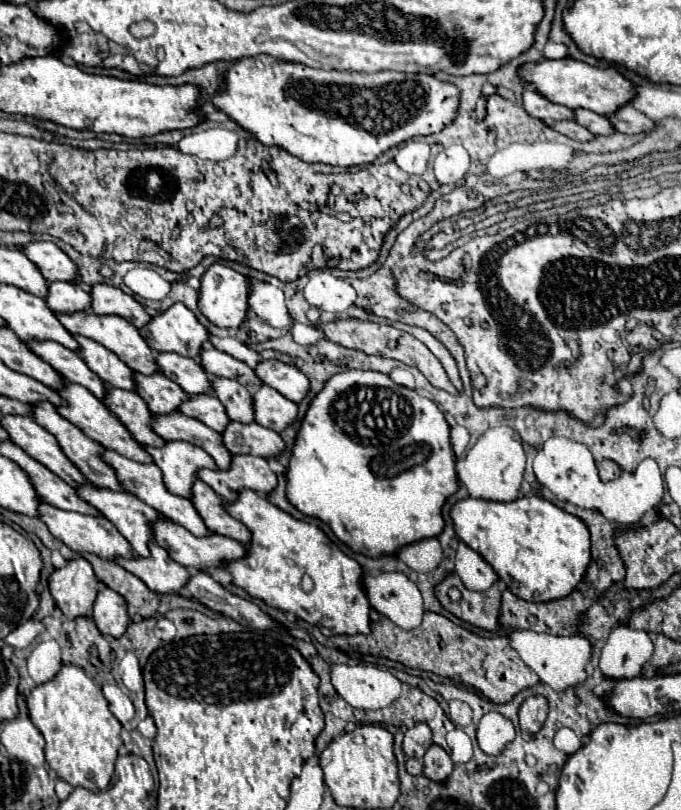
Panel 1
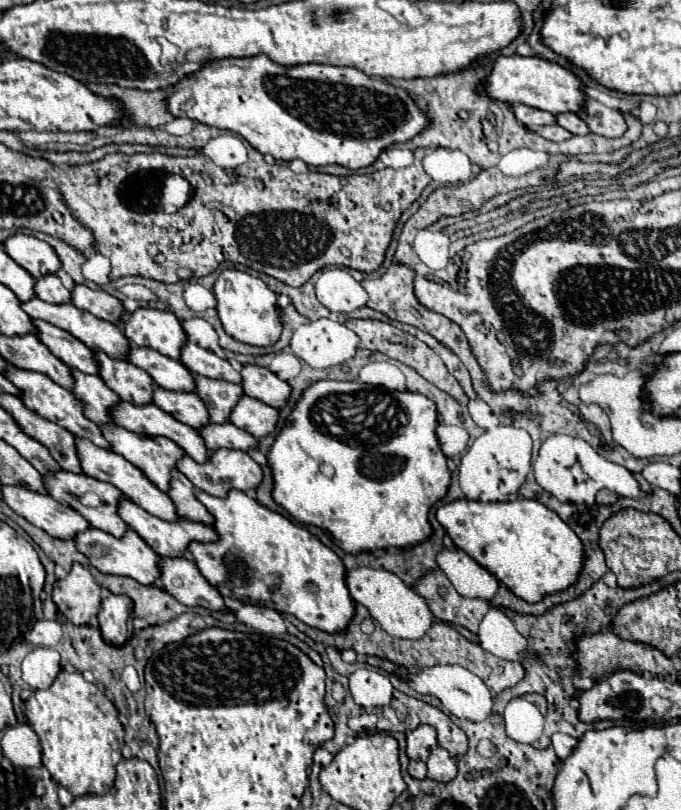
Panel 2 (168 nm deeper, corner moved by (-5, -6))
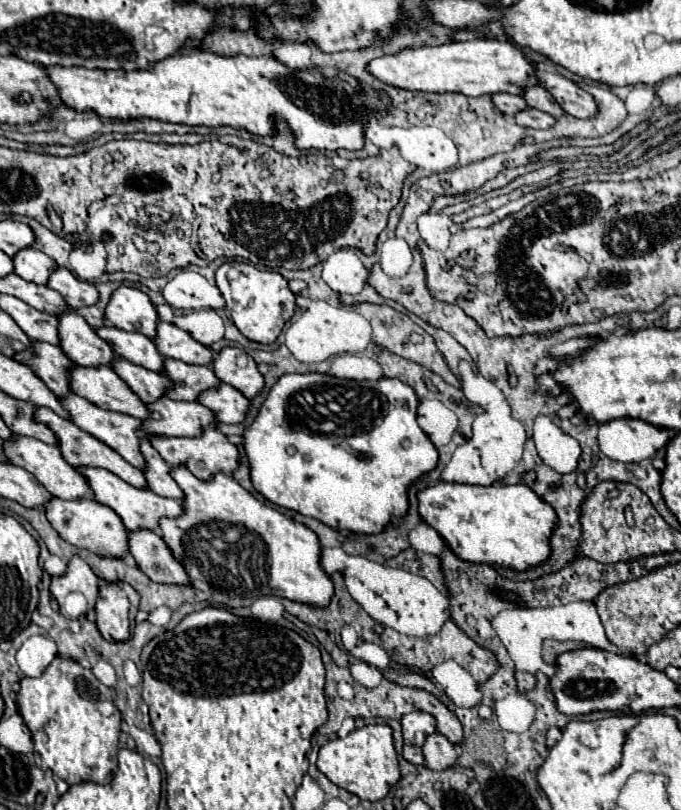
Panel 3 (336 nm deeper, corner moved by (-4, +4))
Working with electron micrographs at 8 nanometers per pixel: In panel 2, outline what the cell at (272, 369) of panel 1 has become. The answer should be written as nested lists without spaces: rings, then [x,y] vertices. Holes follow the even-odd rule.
[[[244,365],[240,375],[242,375],[244,395],[276,409],[288,401],[290,395],[288,383],[278,379],[270,369],[260,365]]]

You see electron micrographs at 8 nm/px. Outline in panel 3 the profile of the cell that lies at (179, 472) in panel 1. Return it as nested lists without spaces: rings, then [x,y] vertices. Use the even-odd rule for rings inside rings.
[[[71,393],[69,397],[65,397],[65,399],[61,399],[61,403],[63,403],[63,407],[71,413],[71,421],[79,427],[79,429],[83,429],[83,431],[87,431],[87,433],[91,433],[93,437],[97,437],[99,441],[103,441],[105,445],[109,445],[113,451],[117,451],[125,461],[129,461],[133,467],[137,467],[137,469],[145,469],[145,461],[143,461],[143,455],[139,453],[139,441],[143,439],[143,437],[147,437],[147,441],[151,441],[151,437],[159,437],[157,433],[147,433],[145,429],[143,429],[143,419],[137,419],[137,417],[131,417],[131,415],[123,415],[123,413],[115,413],[115,411],[107,411],[107,409],[99,409],[97,405],[91,405],[87,399],[83,399],[83,397],[79,397],[79,395],[75,395],[75,393]]]

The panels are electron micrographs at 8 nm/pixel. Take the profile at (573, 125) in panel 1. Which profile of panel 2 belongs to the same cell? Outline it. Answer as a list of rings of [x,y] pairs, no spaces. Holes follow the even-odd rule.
[[[548,125],[548,127],[540,127],[536,131],[538,135],[542,135],[544,139],[548,141],[564,141],[564,139],[570,139],[572,135],[568,131],[564,131],[560,125]]]

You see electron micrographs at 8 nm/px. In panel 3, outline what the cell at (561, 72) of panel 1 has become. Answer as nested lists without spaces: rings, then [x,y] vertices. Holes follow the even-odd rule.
[[[475,39],[465,43],[441,45],[441,47],[405,49],[397,55],[387,55],[371,61],[367,69],[383,83],[395,87],[403,87],[411,91],[429,91],[429,93],[457,91],[471,97],[493,95],[493,93],[523,95],[523,89],[527,89],[527,85],[539,85],[539,77],[535,75],[535,65],[509,39],[503,41]]]

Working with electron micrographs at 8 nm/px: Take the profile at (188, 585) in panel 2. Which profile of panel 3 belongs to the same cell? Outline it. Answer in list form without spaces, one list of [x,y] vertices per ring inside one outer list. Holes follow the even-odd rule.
[[[139,529],[129,531],[129,551],[135,557],[139,569],[155,583],[167,585],[191,585],[187,571],[175,557],[171,557],[171,549],[157,531]]]

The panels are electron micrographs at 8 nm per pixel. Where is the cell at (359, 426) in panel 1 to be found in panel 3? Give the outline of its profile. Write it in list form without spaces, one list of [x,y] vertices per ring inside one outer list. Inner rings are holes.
[[[307,373],[307,375],[283,375],[271,389],[269,397],[263,403],[263,409],[259,413],[259,417],[255,419],[255,423],[245,431],[245,453],[249,457],[251,463],[251,481],[255,485],[255,489],[265,495],[271,503],[285,507],[285,509],[293,509],[301,515],[313,517],[321,523],[325,523],[327,527],[331,527],[336,531],[353,531],[353,533],[361,533],[361,535],[369,535],[369,533],[381,533],[393,517],[403,517],[403,513],[407,513],[409,509],[409,497],[407,491],[409,487],[421,479],[423,475],[427,475],[429,471],[433,471],[439,463],[439,455],[435,445],[431,443],[431,439],[423,433],[423,429],[419,429],[417,423],[417,407],[419,407],[419,397],[415,397],[415,391],[409,385],[403,385],[403,381],[399,379],[377,379],[377,381],[351,381],[351,379],[337,379],[333,375],[323,375],[323,373]]]

